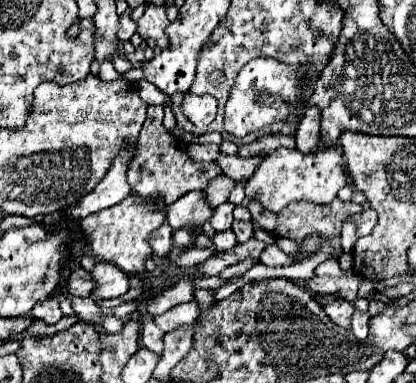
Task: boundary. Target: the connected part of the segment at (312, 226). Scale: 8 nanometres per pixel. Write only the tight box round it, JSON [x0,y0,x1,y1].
[248,198,360,246]

